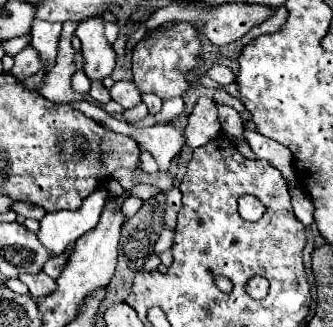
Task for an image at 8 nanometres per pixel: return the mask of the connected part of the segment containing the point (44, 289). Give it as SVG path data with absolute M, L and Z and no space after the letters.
M38 272L38 274L20 274L18 278L30 288L32 298L48 294L48 292L54 292L54 288L56 288L56 282L50 276L46 276L44 272Z

